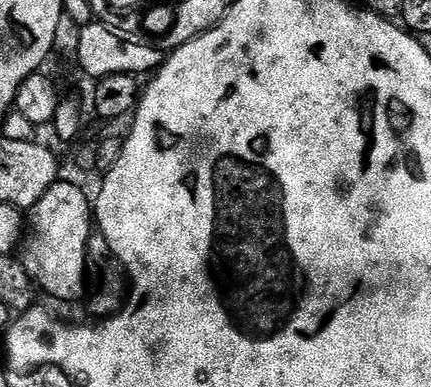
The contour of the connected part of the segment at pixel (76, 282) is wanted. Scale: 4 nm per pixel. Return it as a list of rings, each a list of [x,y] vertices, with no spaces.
[[[58,180],[43,194],[30,213],[31,235],[21,246],[21,263],[29,279],[55,300],[67,302],[84,293],[87,284],[86,248],[93,233],[93,206],[82,188]]]

